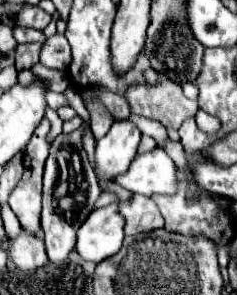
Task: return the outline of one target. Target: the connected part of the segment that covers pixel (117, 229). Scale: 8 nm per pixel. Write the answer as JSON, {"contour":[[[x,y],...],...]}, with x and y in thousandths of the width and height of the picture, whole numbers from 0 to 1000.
{"contour":[[[494,688],[384,715],[325,783],[316,851],[367,885],[426,892],[502,851],[519,824],[519,763],[527,742],[502,722]]]}

